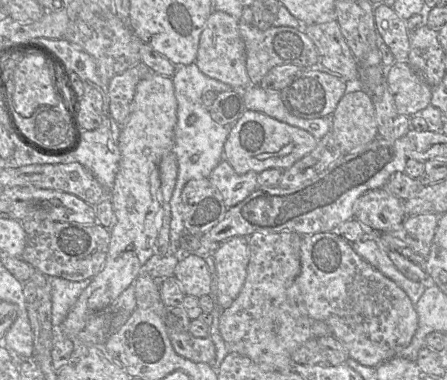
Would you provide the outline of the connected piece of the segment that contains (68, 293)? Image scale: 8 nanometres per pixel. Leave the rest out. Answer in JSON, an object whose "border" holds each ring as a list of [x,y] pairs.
{"border":[[[47,277],[51,287],[51,322],[56,328],[65,320],[80,294],[90,284],[91,279],[76,282],[60,277]]]}

